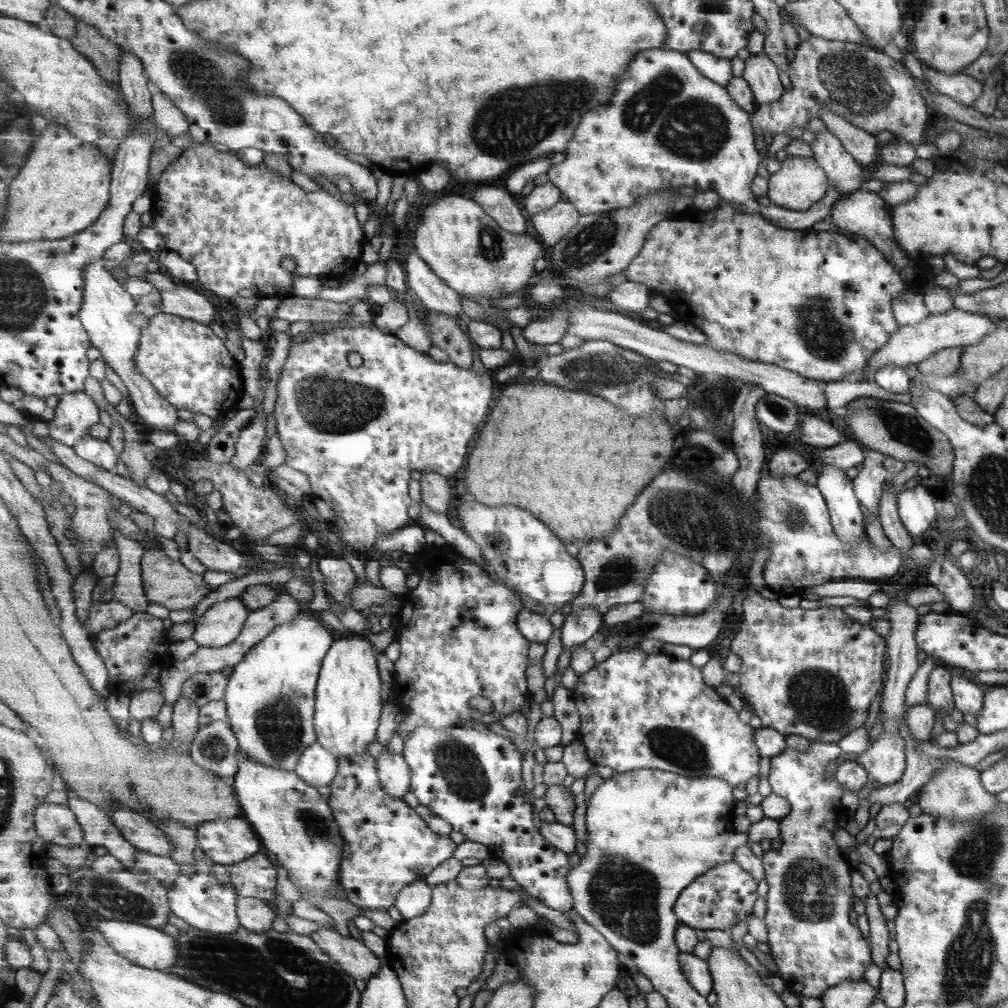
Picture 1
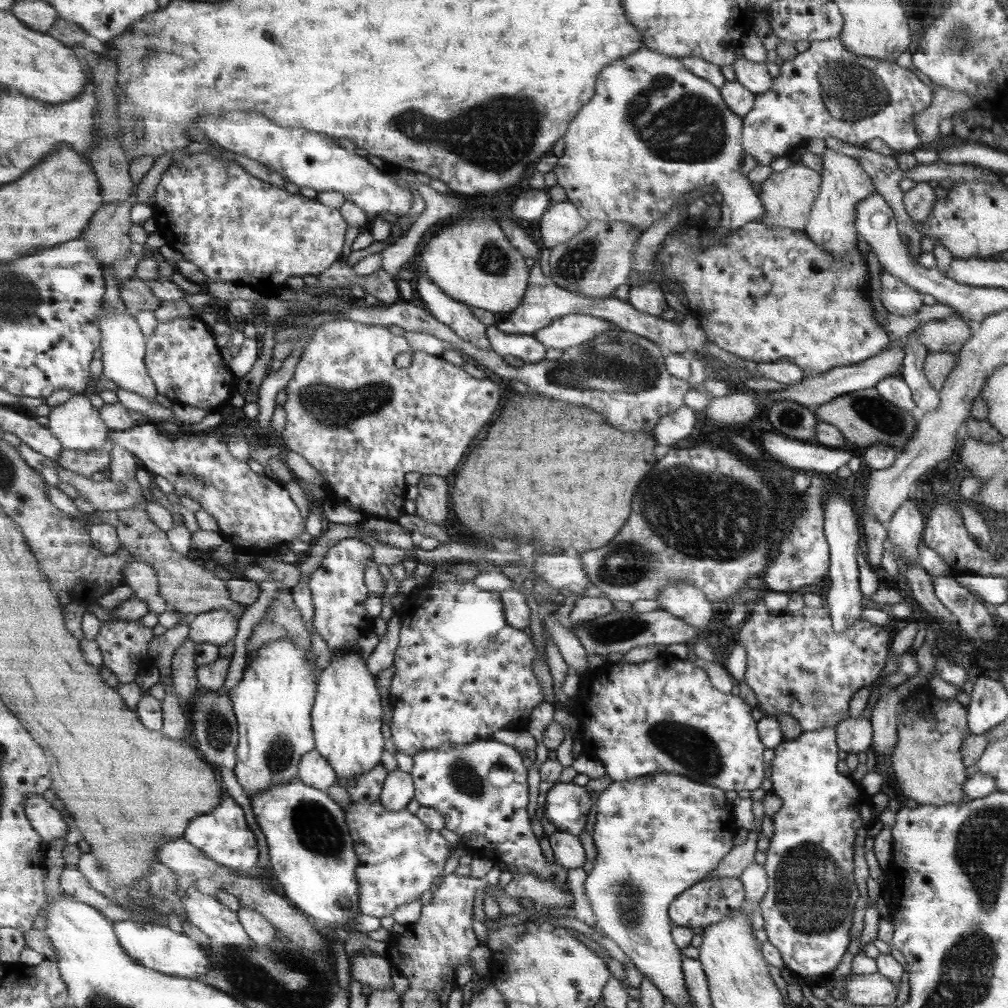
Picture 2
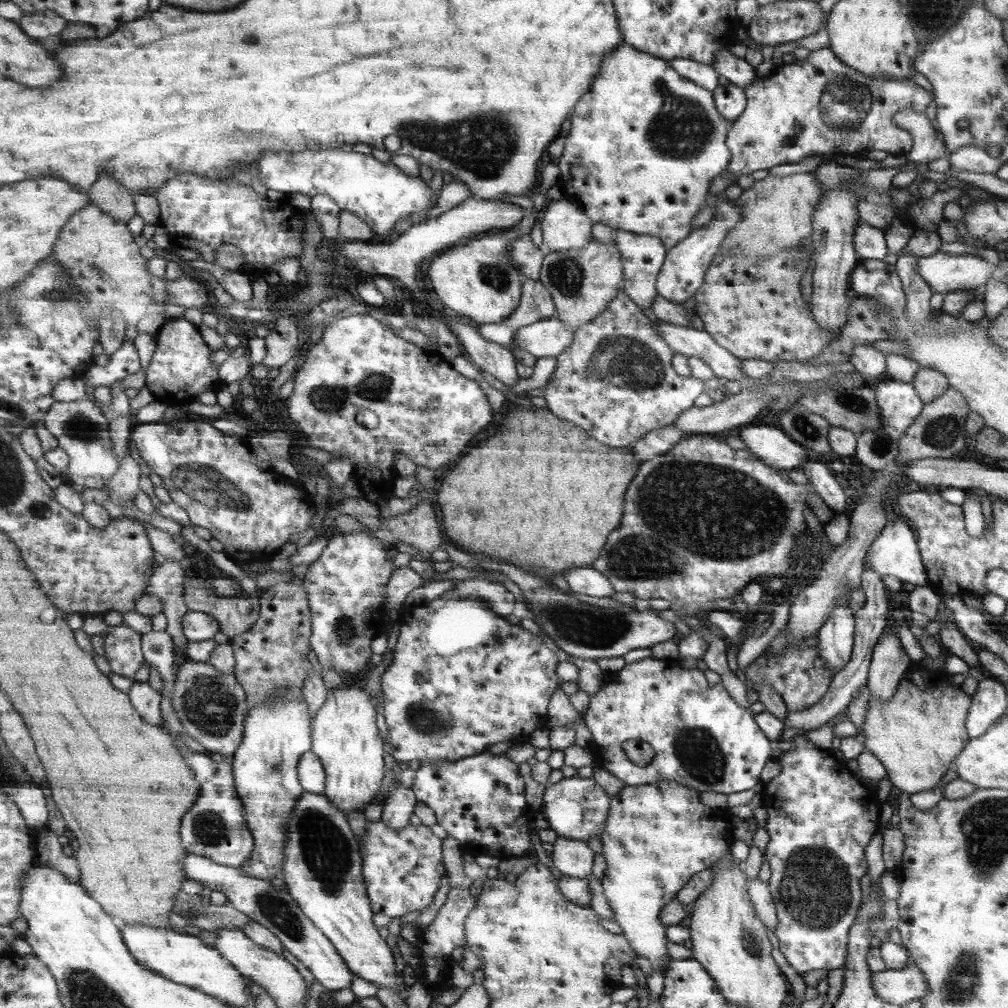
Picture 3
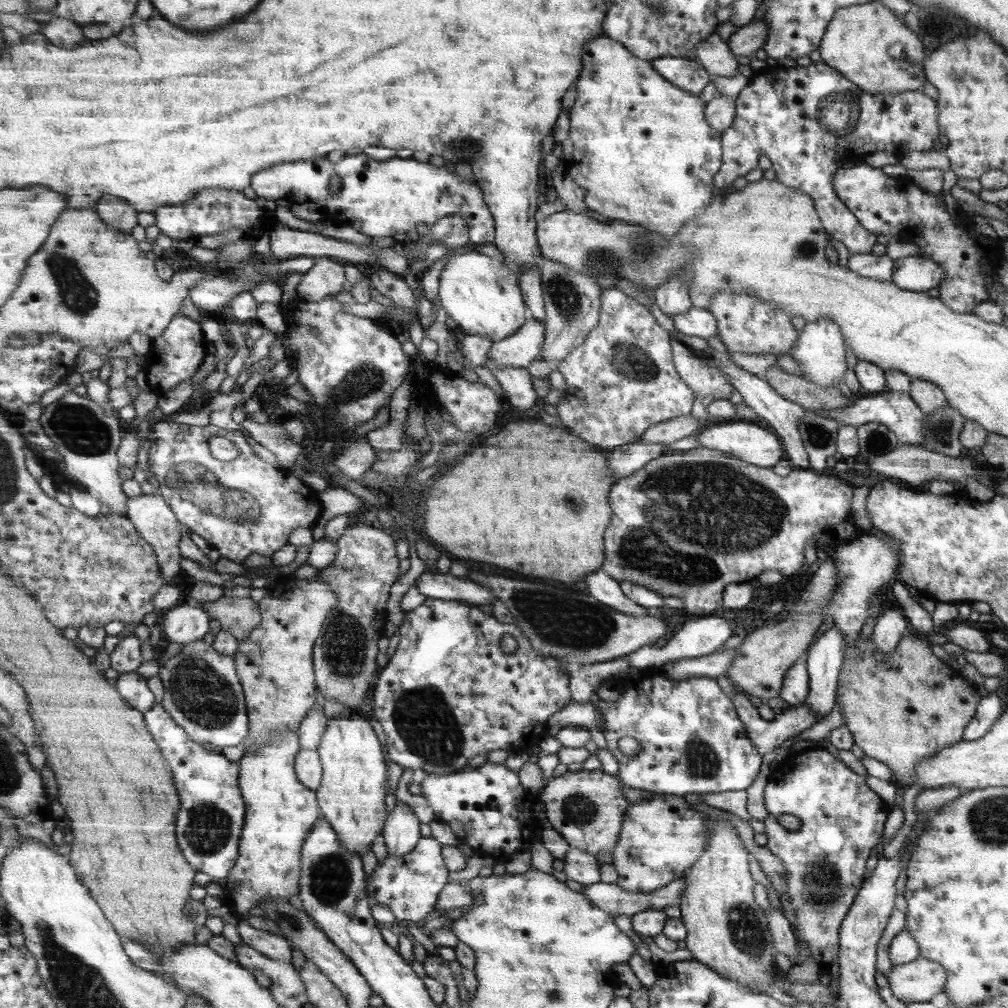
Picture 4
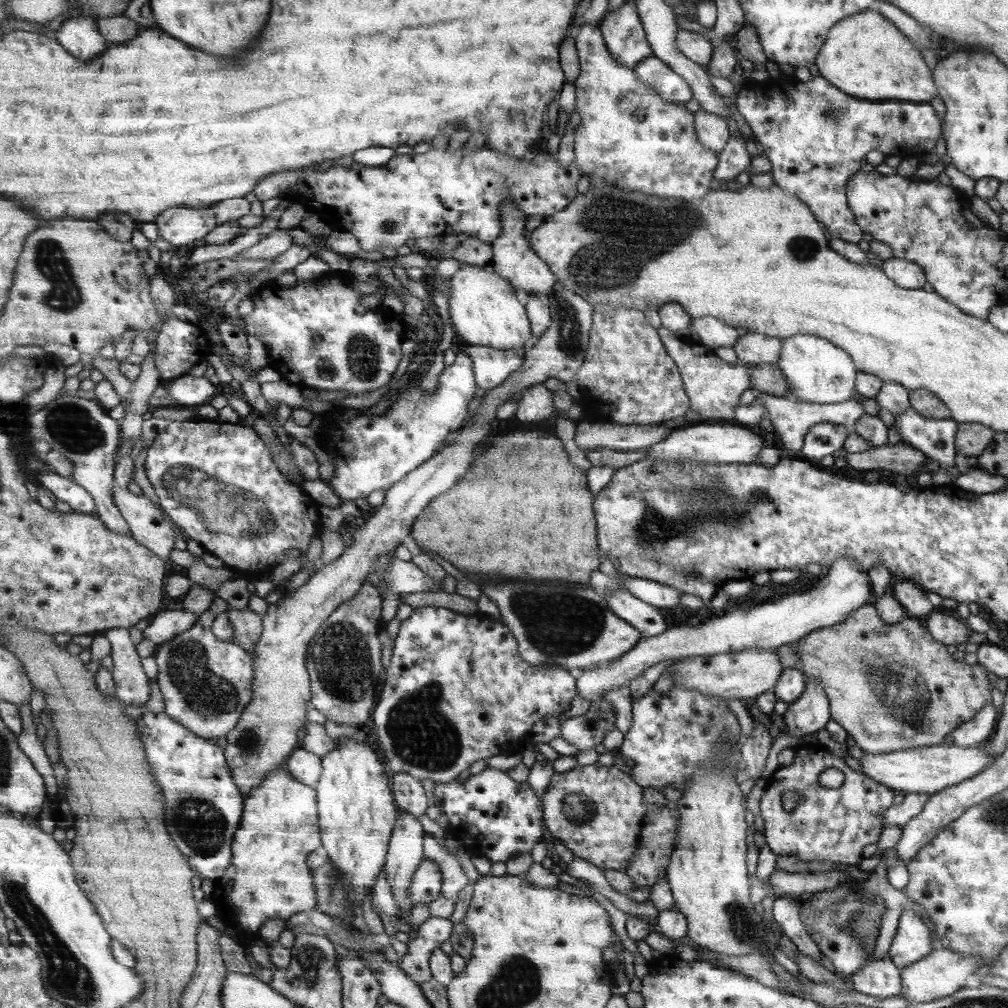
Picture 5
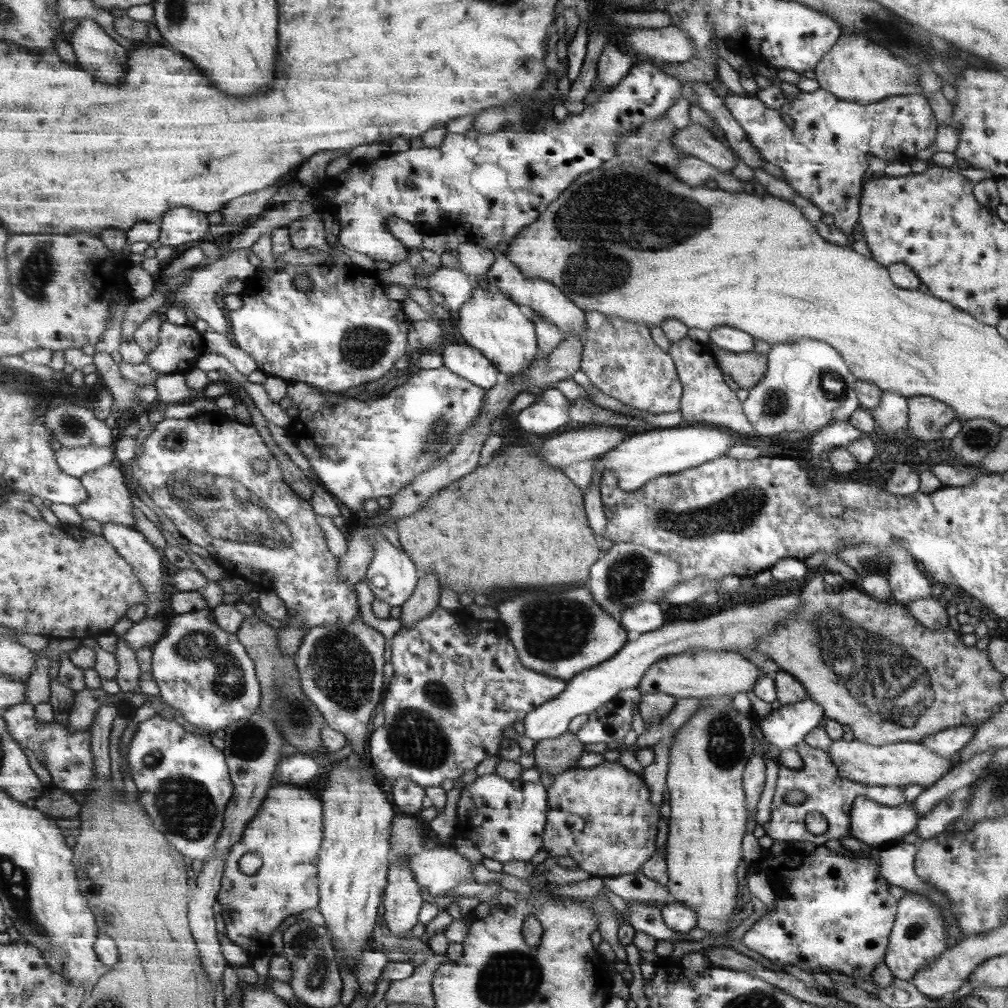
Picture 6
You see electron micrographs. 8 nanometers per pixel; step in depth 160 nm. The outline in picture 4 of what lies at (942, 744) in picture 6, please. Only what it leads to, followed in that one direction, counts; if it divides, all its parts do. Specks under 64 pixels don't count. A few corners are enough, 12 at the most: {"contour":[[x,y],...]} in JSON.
{"contour":[[983,692],[962,740],[981,738],[1001,713],[1001,699]]}

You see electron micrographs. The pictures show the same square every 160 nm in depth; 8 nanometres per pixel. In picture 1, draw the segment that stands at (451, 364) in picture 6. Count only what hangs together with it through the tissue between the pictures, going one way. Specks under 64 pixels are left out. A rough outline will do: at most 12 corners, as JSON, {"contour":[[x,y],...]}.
{"contour":[[581,303],[567,334],[608,340],[705,382],[756,384],[796,407],[827,408],[819,380],[717,352],[638,317]]}

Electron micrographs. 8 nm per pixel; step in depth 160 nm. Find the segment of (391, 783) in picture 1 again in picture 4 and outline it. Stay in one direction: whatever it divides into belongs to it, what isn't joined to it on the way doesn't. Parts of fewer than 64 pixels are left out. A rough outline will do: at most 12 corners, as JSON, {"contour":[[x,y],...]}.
{"contour":[[407,804],[390,812],[384,836],[391,857],[405,857],[423,839]]}

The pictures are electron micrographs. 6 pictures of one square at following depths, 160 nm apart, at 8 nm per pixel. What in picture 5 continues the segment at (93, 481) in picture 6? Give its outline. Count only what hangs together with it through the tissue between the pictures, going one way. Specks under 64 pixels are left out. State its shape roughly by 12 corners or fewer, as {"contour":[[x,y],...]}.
{"contour":[[117,483],[112,495],[134,539],[164,561],[175,532],[144,495]]}

